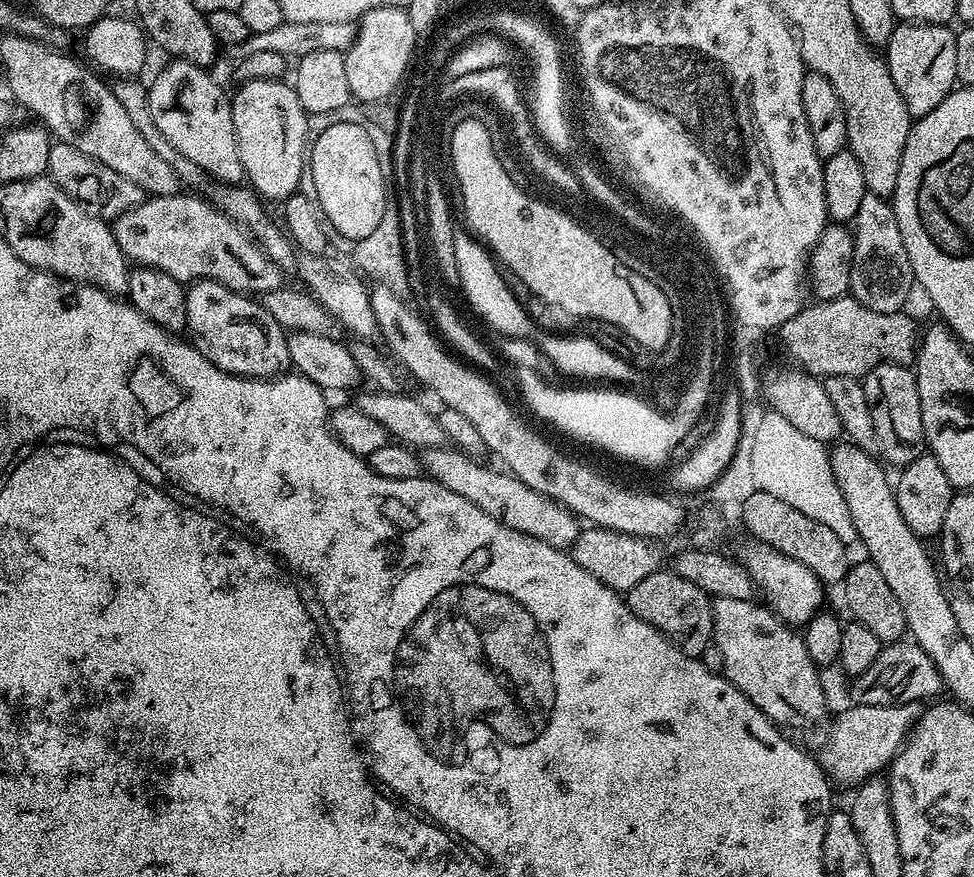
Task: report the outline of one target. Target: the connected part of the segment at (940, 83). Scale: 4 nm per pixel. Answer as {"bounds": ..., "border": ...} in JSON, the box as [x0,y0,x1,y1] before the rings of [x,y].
{"bounds":[886,22,957,118],"border":[[[900,22],[888,39],[886,59],[890,78],[894,78],[894,86],[898,86],[898,94],[902,94],[908,115],[913,118],[930,114],[930,110],[934,110],[934,106],[938,106],[938,102],[942,102],[942,98],[946,98],[957,87],[957,33],[952,30],[946,24]]]}

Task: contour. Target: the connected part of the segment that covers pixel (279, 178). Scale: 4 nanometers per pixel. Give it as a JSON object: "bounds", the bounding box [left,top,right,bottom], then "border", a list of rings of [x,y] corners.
{"bounds":[231,80,309,202],"border":[[[246,80],[239,85],[240,89],[231,93],[232,117],[234,118],[234,134],[238,142],[238,154],[242,158],[242,166],[247,183],[265,201],[283,202],[297,191],[300,179],[306,167],[302,164],[303,142],[305,141],[306,122],[309,113],[304,111],[302,102],[298,102],[298,94],[291,83],[284,84],[279,80]]]}

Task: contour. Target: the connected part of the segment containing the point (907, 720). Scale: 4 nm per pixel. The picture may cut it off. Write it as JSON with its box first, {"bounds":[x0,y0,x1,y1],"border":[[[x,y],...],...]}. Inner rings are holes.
{"bounds":[818,703,922,786],"border":[[[853,703],[832,725],[824,749],[818,752],[818,763],[833,785],[855,786],[874,775],[883,773],[900,752],[912,731],[922,708],[919,703],[898,703],[884,706]]]}

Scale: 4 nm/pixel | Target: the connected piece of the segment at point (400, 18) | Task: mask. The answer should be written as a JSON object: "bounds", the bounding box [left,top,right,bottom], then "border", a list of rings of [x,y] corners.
{"bounds":[344,7,418,102],"border":[[[403,7],[395,8],[372,8],[364,13],[358,21],[356,29],[356,40],[344,53],[346,62],[346,79],[350,82],[350,90],[353,97],[360,102],[374,102],[375,100],[386,100],[393,95],[392,92],[400,84],[400,79],[404,76],[404,71],[408,68],[408,63],[412,60],[412,51],[416,48],[418,33],[410,22],[407,11]]]}

